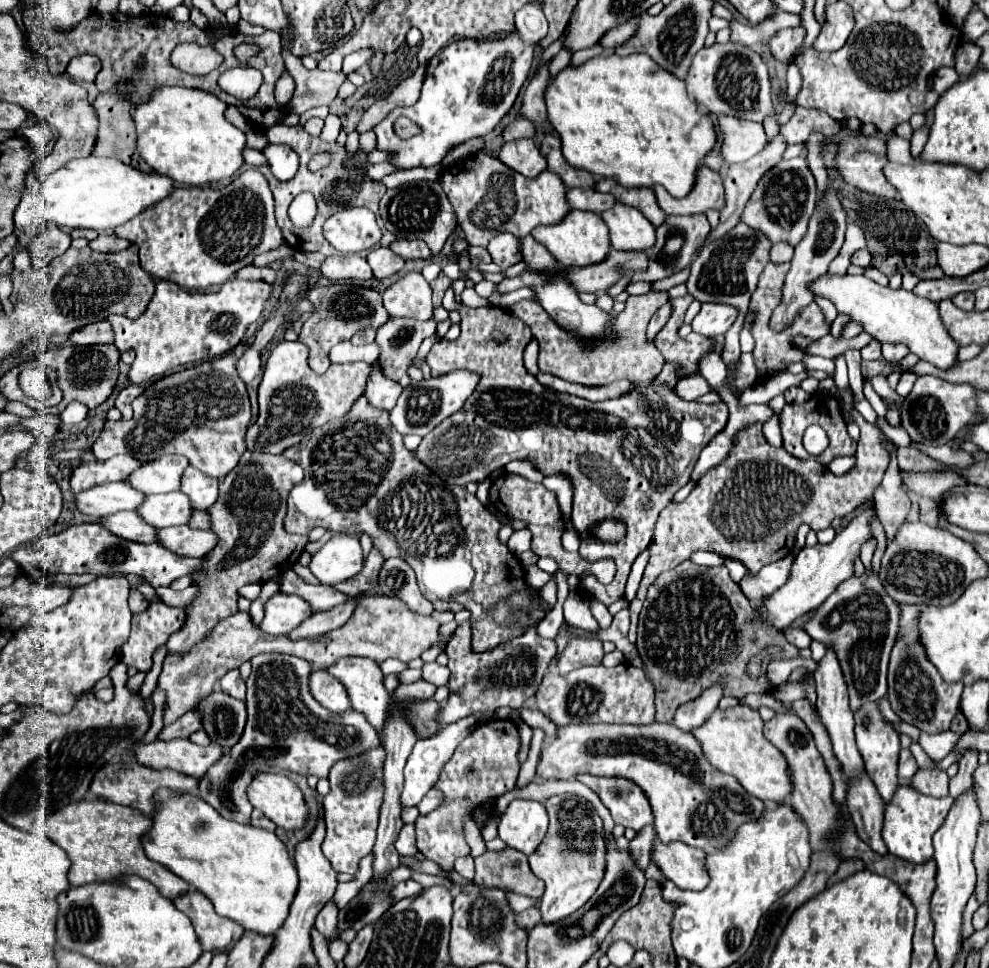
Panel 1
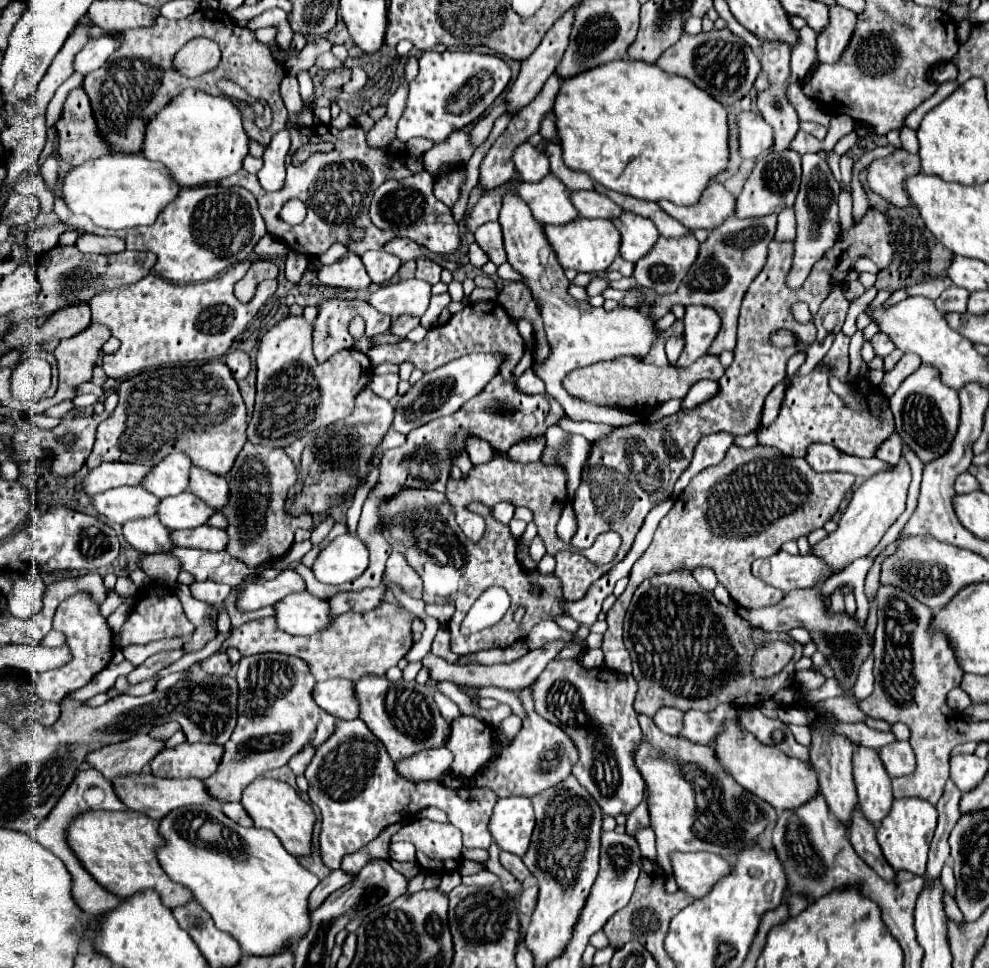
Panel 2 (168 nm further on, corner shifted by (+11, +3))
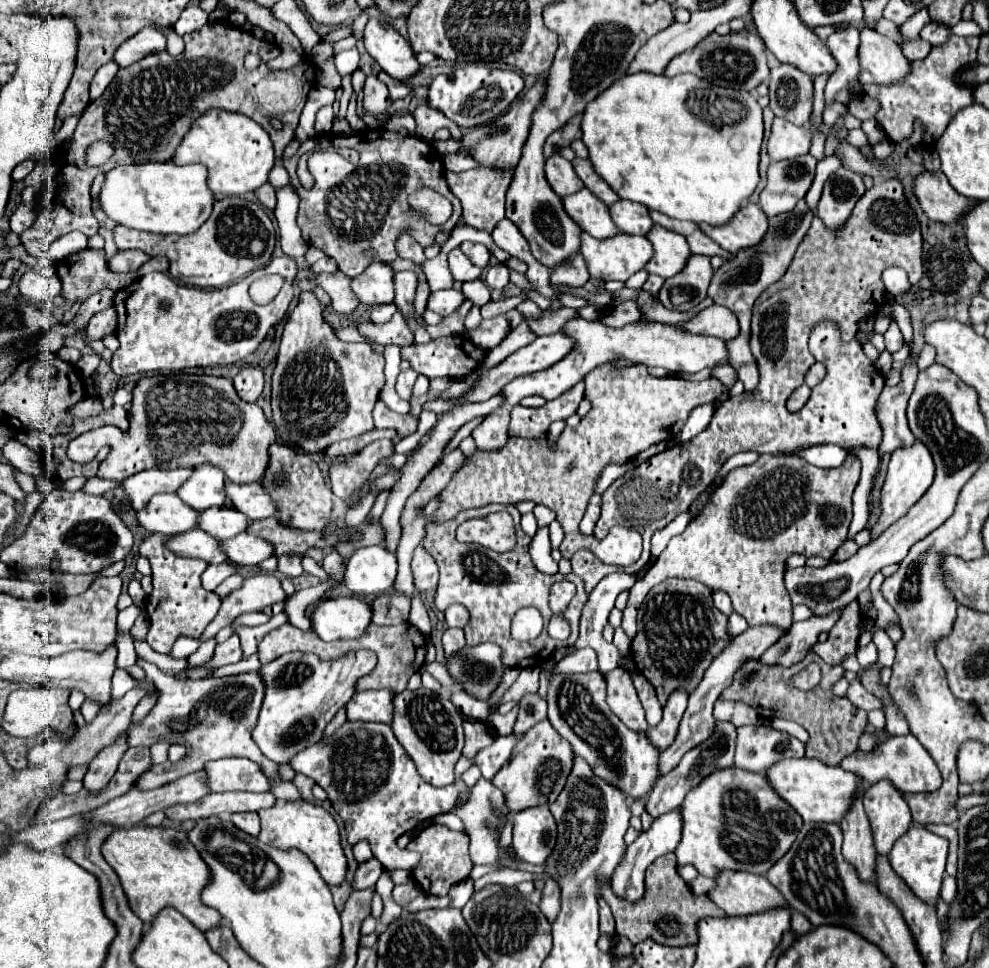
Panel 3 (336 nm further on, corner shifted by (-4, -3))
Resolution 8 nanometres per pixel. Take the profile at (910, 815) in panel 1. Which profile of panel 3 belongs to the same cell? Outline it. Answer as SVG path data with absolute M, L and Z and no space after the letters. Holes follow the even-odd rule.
M914 824L908 834L904 834L904 838L900 838L900 842L896 842L896 846L890 852L890 866L892 870L906 882L906 886L926 904L936 906L938 896L940 896L940 886L942 886L942 878L944 878L944 866L946 866L946 854L948 854L948 840L940 838L928 830L924 830L924 826Z

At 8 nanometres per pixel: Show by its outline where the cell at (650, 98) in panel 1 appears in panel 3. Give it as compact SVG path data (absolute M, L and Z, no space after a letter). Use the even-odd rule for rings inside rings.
M640 72L620 78L586 106L582 132L596 172L620 198L644 204L676 220L706 222L710 226L728 224L760 182L758 164L764 140L764 118L756 96L746 90L712 86L694 74L666 78Z

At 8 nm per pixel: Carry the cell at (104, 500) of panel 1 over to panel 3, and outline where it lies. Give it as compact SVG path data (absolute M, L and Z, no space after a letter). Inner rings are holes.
M156 494L144 510L138 510L138 522L148 532L182 534L198 528L198 512L176 494Z

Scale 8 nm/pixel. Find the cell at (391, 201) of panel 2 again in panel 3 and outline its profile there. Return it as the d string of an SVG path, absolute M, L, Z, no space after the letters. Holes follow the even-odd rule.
M462 242L460 248L464 250L464 254L476 264L476 266L482 266L486 268L488 266L488 260L490 260L490 252L484 244L476 244L476 242Z

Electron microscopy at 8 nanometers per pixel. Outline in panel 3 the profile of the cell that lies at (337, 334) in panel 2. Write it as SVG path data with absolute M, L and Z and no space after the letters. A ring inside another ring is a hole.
M396 312L388 322L384 324L372 324L366 322L362 326L358 326L358 330L372 338L378 344L396 344L396 346L410 346L414 344L414 332L412 328L406 324L406 320L402 318L400 312Z

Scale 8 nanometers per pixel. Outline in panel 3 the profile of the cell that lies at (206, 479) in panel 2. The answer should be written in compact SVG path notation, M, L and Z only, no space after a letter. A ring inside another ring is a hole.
M226 482L226 494L232 506L248 514L248 518L252 520L262 520L262 518L270 518L278 514L276 500L260 484L262 482L254 482L254 484Z

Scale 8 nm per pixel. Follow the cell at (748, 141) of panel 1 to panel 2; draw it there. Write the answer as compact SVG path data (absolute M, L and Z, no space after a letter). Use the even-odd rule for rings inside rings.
M741 112L737 116L737 128L739 128L739 154L741 154L741 158L753 160L761 152L769 150L769 144L773 142L773 130L769 128L769 124L765 124L761 114Z

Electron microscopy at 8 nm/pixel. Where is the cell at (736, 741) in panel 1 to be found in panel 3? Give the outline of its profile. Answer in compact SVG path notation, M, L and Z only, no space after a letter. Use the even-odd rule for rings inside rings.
M812 758L784 760L772 766L772 770L766 772L766 778L770 780L772 788L788 804L792 804L792 808L802 816L804 822L832 822L832 824L840 824L842 818L852 810L856 792L864 784L860 776L846 772L840 766L826 766L824 762Z

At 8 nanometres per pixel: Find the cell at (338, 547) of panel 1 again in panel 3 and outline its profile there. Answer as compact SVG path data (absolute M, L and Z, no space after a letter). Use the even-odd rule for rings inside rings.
M382 546L356 550L346 564L344 584L358 596L380 596L392 590L398 572L398 562L392 552Z

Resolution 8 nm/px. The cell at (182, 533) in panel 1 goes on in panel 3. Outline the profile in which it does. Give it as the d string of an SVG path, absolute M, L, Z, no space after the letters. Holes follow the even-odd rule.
M238 534L236 538L230 538L228 542L220 542L224 546L224 552L228 554L228 560L238 566L256 566L262 560L274 556L274 544L256 538L254 534Z

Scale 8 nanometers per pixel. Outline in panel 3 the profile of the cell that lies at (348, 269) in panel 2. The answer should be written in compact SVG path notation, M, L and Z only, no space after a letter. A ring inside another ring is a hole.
M374 262L360 276L352 278L352 290L362 304L392 304L394 302L394 270L388 264Z

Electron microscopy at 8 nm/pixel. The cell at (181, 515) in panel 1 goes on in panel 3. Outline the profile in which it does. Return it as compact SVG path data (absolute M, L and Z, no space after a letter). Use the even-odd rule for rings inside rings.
M228 506L200 512L200 528L220 540L228 540L246 532L250 524L252 520L246 514Z

